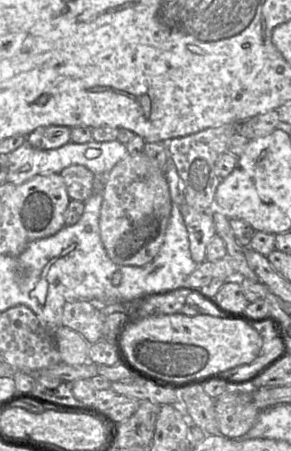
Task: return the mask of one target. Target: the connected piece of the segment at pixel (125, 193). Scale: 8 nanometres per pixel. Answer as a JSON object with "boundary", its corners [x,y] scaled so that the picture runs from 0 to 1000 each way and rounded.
{"boundary":[[[491,337],[436,341],[371,384],[351,430],[344,525],[375,572],[419,590],[491,590],[543,563],[591,463],[564,386]]]}

